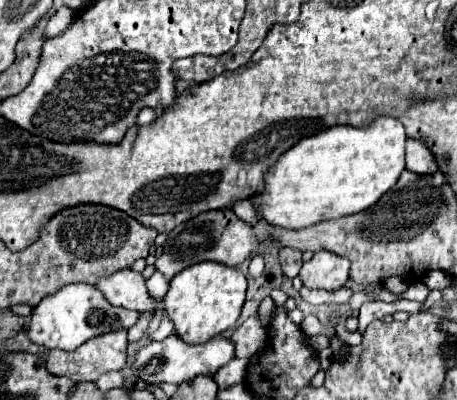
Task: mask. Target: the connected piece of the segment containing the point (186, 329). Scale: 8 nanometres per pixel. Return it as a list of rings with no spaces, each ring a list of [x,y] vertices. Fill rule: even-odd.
[[[198,262],[198,264],[192,264],[190,268],[184,268],[182,272],[178,272],[178,276],[172,278],[170,290],[164,296],[164,308],[166,308],[166,316],[174,324],[176,334],[184,342],[202,344],[236,324],[244,304],[244,296],[246,296],[246,276],[238,268],[220,264],[220,262]]]

